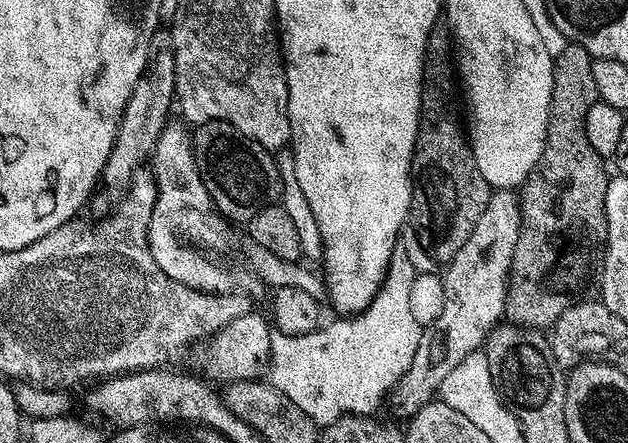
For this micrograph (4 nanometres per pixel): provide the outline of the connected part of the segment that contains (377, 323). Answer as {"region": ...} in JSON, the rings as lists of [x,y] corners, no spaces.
{"region":[[[393,244],[389,263],[384,270],[384,279],[379,282],[368,306],[360,313],[336,319],[340,321],[332,321],[328,326],[319,327],[308,334],[293,337],[285,337],[277,331],[271,334],[267,380],[275,389],[282,391],[282,395],[286,395],[286,399],[290,399],[294,407],[302,407],[302,411],[306,411],[306,415],[310,415],[310,419],[318,427],[329,425],[339,417],[375,414],[375,409],[383,401],[385,404],[392,389],[410,367],[414,351],[418,351],[422,327],[410,311],[410,283],[414,283],[418,266],[412,262],[407,247],[400,244]]]}

